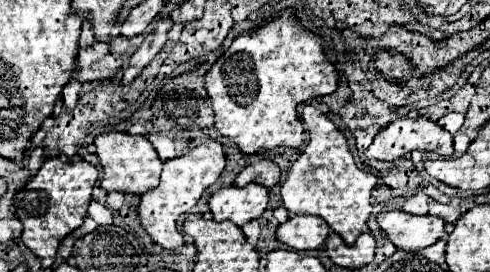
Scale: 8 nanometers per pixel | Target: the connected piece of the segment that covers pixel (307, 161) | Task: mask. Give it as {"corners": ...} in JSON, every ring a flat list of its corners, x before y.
{"corners":[[304,103,302,121,310,141,300,157,292,163,282,183,282,205,292,215,322,217,330,225,330,229,346,241,346,245,354,245,356,237,366,229,366,221,372,213,370,191,376,187,376,177,356,167,346,137,320,109]]}

